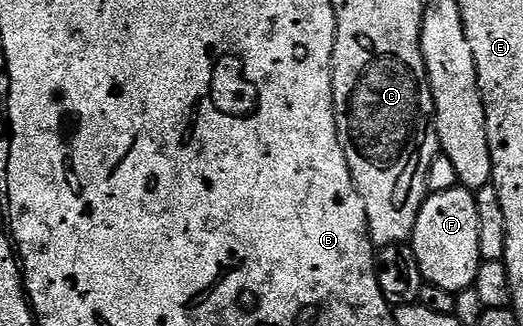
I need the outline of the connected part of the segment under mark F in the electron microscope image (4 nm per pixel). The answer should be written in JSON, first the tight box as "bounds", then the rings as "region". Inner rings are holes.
{"bounds":[409,186,484,294],"region":[[[456,186],[444,192],[432,191],[423,201],[409,243],[417,254],[417,262],[428,285],[456,294],[474,285],[479,267],[484,261],[475,197],[476,193],[472,189]]]}

